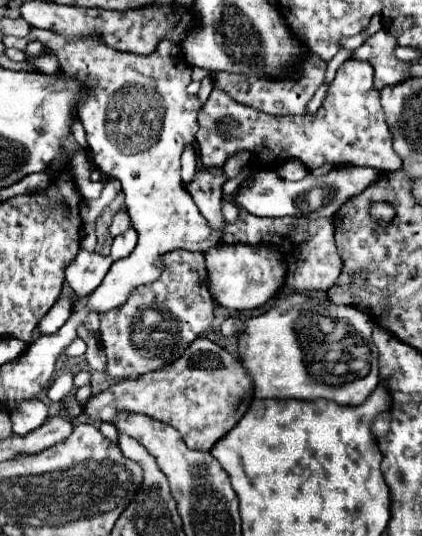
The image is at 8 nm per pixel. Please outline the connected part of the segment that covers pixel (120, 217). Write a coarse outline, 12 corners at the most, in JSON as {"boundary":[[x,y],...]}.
{"boundary":[[125,211],[115,215],[113,227],[119,231],[111,231],[113,237],[125,233],[129,229],[129,215]]}

